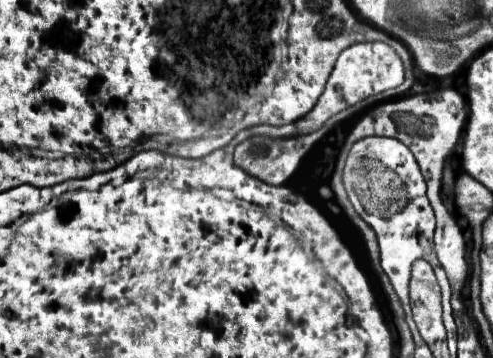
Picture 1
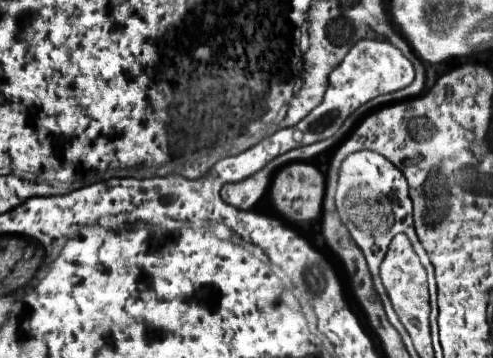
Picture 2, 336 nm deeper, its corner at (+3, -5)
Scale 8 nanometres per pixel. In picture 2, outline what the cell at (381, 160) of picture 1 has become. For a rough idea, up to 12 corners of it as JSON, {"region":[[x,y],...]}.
{"region":[[373,150],[341,164],[335,204],[363,250],[395,328],[379,266],[391,238],[413,228],[403,172]]}

